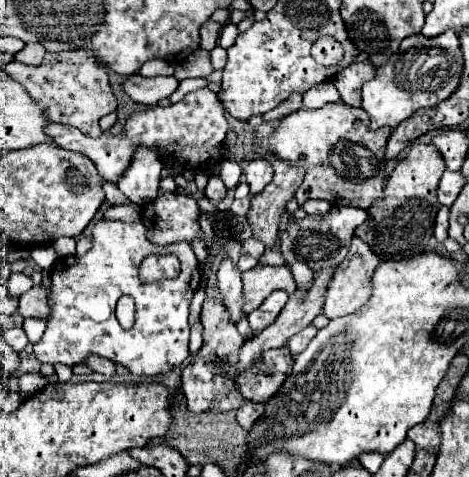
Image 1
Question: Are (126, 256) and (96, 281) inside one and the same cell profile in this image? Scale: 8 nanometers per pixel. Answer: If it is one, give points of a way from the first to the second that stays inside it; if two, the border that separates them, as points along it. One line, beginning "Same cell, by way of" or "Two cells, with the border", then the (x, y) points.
Same cell, by way of (124, 261)

